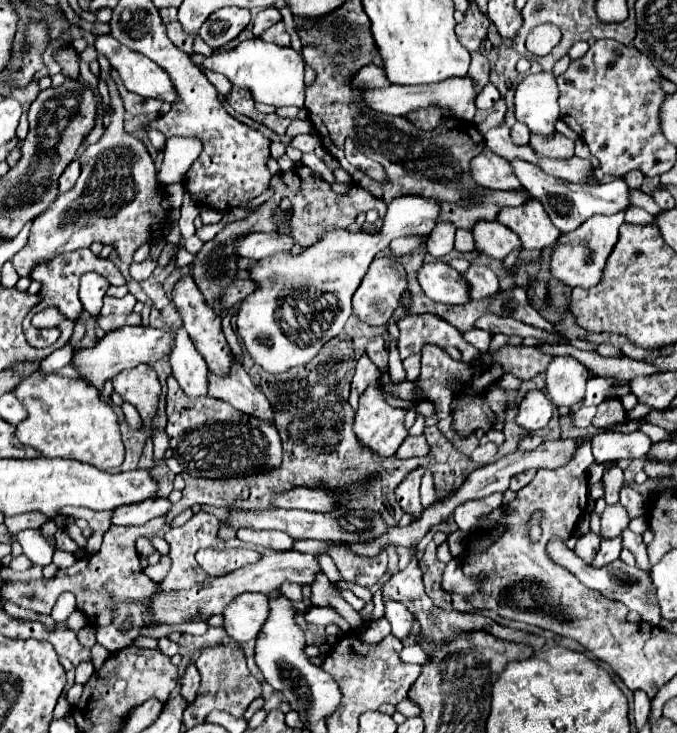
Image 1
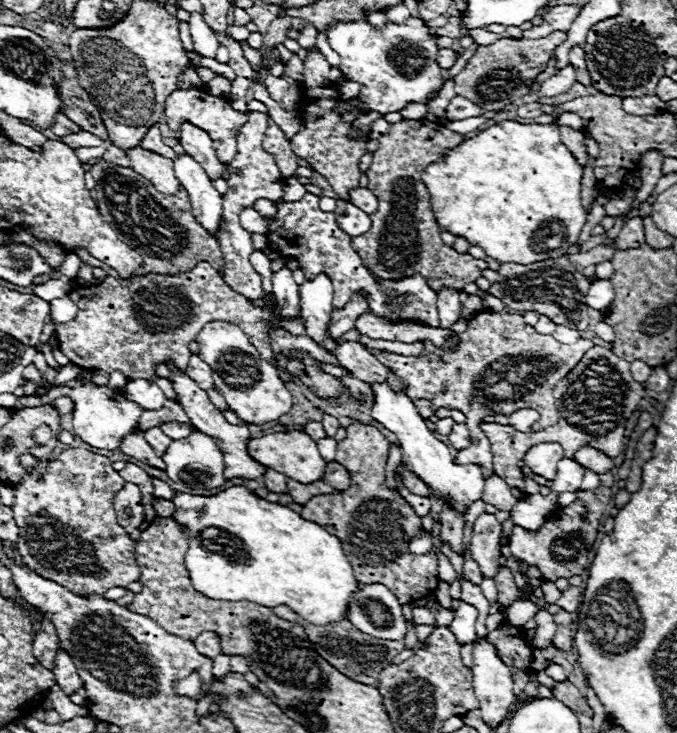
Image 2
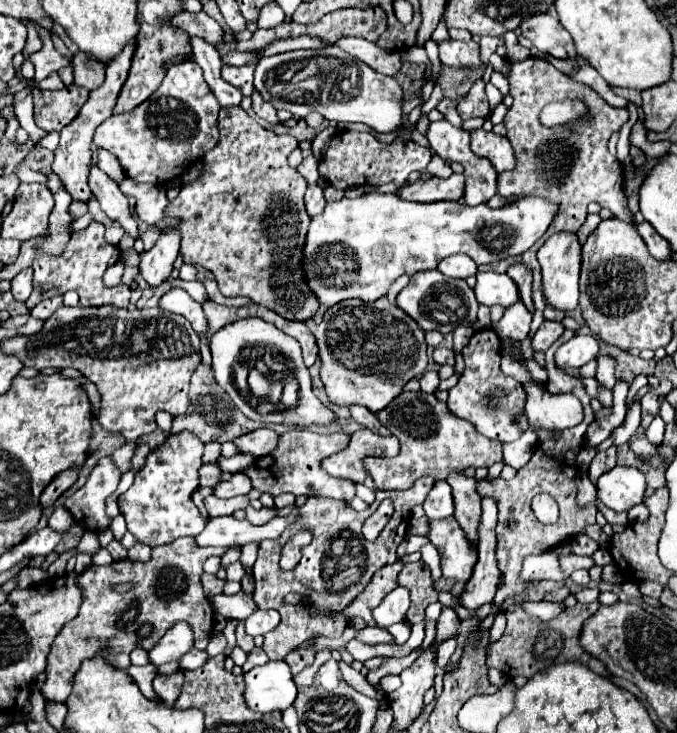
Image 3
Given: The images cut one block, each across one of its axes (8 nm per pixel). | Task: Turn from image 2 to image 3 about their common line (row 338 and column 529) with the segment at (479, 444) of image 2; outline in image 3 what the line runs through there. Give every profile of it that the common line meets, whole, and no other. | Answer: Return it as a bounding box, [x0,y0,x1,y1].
[478,346,598,640]

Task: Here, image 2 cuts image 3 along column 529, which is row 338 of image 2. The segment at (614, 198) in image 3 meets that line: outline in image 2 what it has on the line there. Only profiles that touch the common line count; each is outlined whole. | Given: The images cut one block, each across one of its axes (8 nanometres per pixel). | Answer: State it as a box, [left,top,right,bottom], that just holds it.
[56,262,272,380]

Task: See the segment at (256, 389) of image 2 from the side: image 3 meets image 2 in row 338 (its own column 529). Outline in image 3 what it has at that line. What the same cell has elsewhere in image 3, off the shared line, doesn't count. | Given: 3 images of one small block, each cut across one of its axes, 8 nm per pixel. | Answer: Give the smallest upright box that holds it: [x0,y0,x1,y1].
[304,192,558,306]

